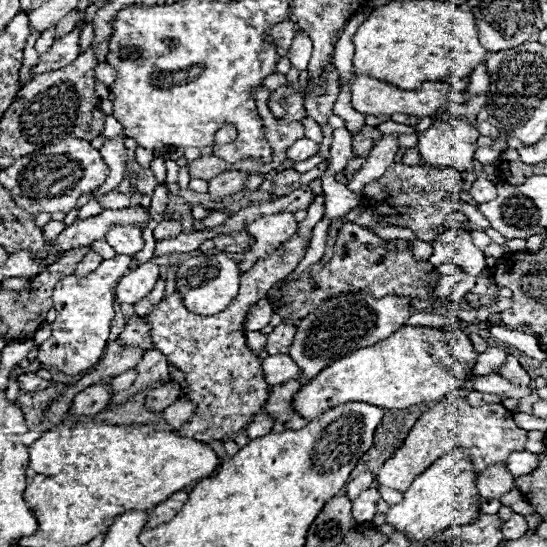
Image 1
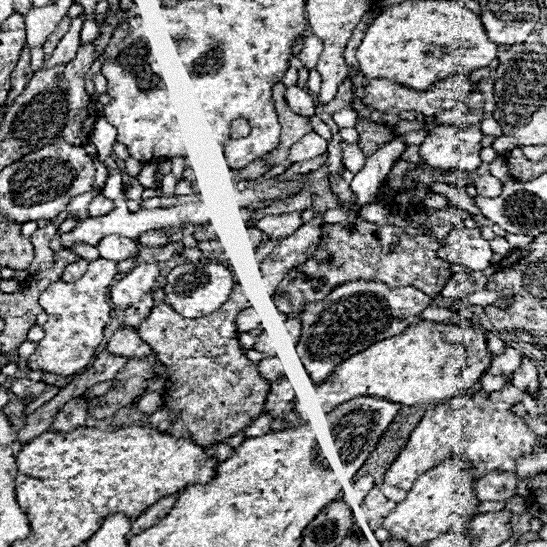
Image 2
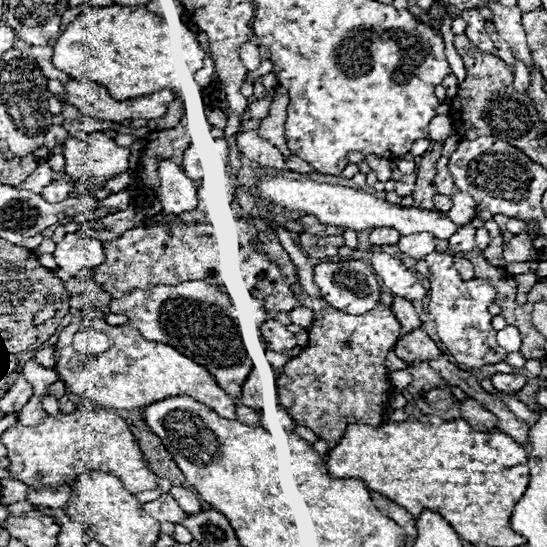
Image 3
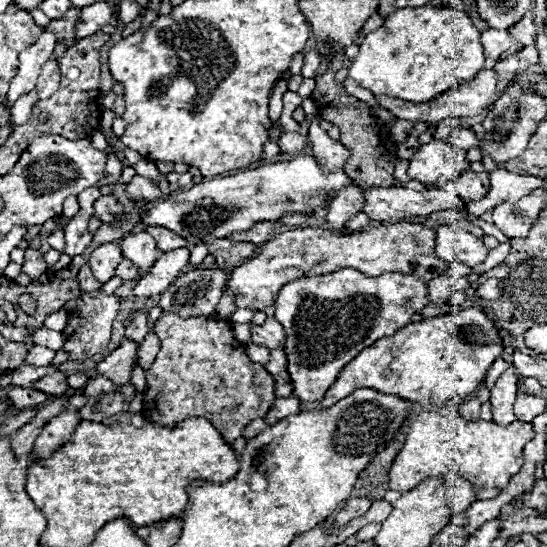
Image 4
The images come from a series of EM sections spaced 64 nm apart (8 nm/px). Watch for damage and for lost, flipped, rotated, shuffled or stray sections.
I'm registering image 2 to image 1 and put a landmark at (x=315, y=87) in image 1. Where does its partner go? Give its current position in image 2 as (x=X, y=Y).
(x=324, y=83)

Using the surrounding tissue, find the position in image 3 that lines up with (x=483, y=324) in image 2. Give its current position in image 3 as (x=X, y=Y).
(x=67, y=329)

